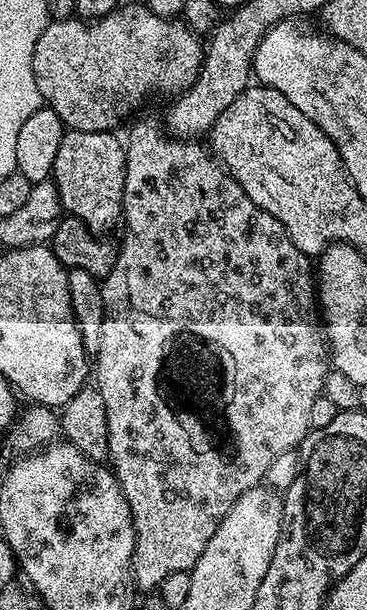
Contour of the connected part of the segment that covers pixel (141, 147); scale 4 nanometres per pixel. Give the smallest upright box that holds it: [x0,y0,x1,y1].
[95,122,331,592]

